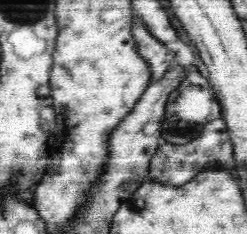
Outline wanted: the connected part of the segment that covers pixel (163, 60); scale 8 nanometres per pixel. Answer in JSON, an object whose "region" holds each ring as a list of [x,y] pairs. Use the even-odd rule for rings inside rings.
{"region":[[[135,18],[132,36],[138,48],[138,54],[148,61],[150,69],[152,69],[152,83],[157,82],[170,67],[170,63],[175,62],[176,52],[168,49],[164,41],[159,40],[150,31],[146,30],[146,26]]]}

